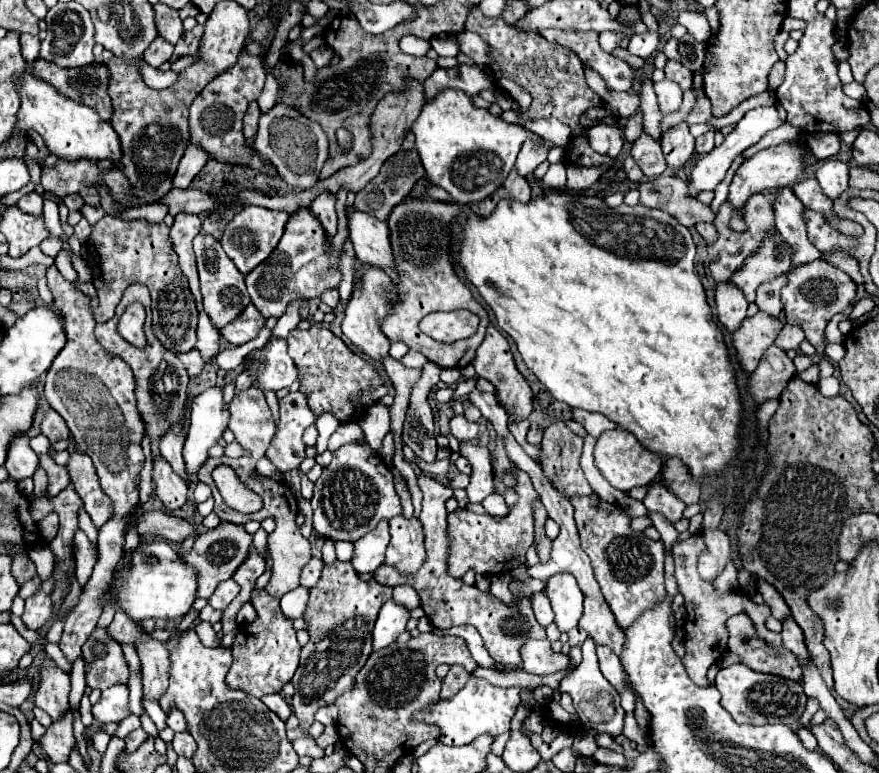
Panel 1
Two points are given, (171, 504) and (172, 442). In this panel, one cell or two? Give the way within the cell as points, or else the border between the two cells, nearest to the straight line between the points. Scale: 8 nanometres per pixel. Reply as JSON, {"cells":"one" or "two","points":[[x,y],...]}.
{"cells":"two","points":[[160,456],[163,456],[163,459],[166,459],[167,463],[171,464],[173,471],[176,471],[181,476],[181,479],[188,484]]}

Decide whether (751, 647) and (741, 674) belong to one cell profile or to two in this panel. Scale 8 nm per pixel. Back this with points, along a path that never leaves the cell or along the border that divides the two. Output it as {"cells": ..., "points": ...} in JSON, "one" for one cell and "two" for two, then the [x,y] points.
{"cells":"two","points":[[741,664],[745,664],[749,669],[759,673],[768,673],[784,677],[785,679],[792,679],[802,684]]}

